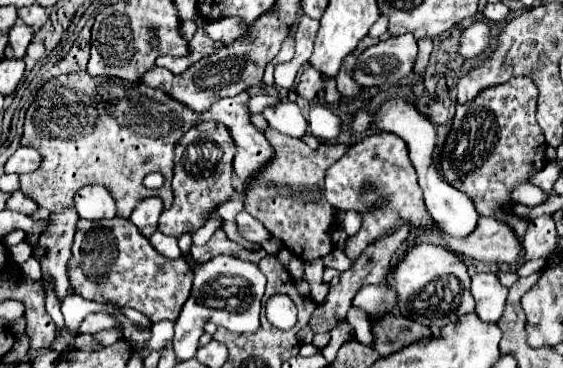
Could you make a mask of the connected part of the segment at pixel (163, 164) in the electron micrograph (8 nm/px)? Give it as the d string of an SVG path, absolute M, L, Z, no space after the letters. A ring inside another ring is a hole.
M87 72L55 76L37 90L33 104L25 112L21 146L35 148L43 160L37 170L21 174L19 184L25 196L51 212L47 228L39 234L39 244L49 250L41 268L53 276L59 298L69 290L67 262L71 258L71 244L77 226L77 210L73 206L77 188L93 182L107 186L115 196L117 214L123 218L131 216L135 204L143 196L163 196L165 208L169 208L175 144L189 128L207 120L221 122L229 128L237 148L233 168L241 182L251 180L255 168L267 164L273 156L273 148L249 122L247 100L249 94L241 92L235 98L217 100L207 112L199 114L159 88L149 88L141 82L131 84L119 78L93 78ZM149 172L163 174L165 182L161 188L151 190L141 184Z

